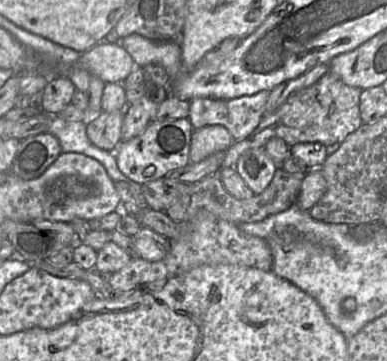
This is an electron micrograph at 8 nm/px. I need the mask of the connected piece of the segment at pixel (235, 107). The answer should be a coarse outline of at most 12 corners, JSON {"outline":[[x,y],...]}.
{"outline":[[270,91],[195,98],[193,129],[222,125],[234,141],[265,116]]}

